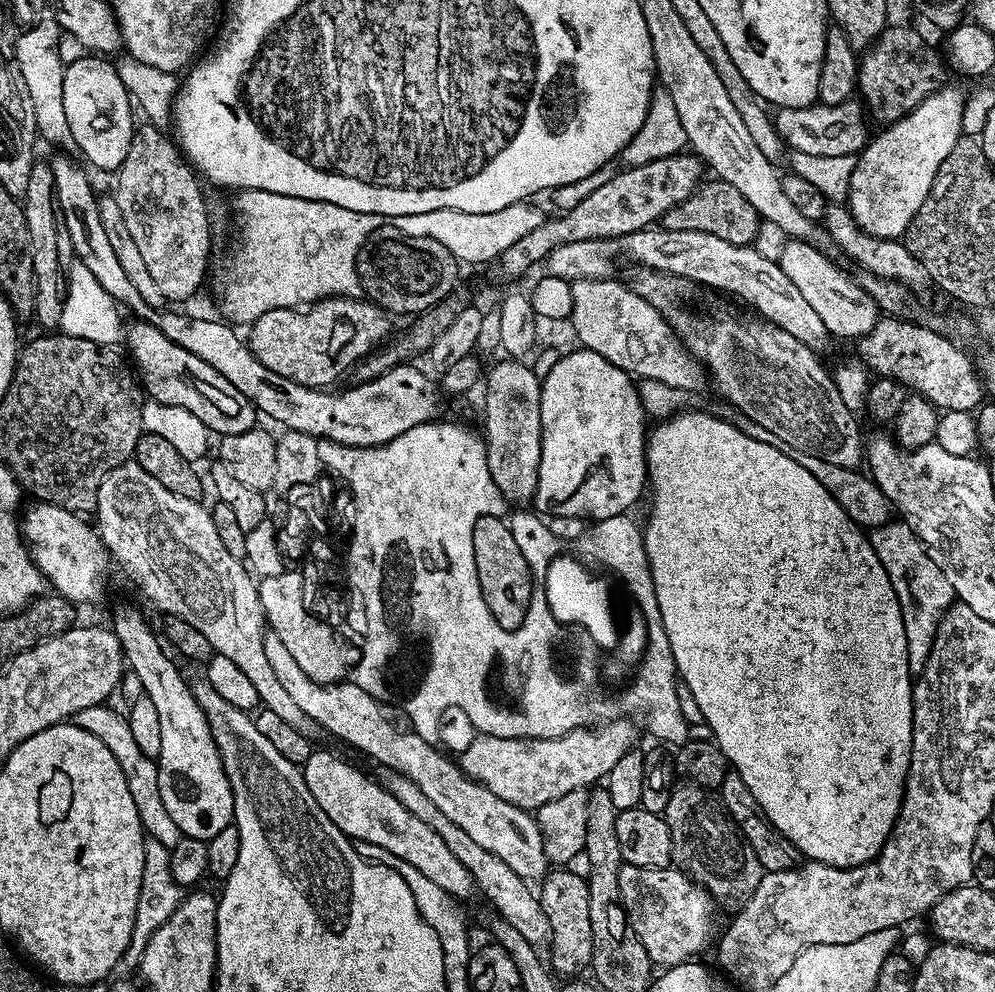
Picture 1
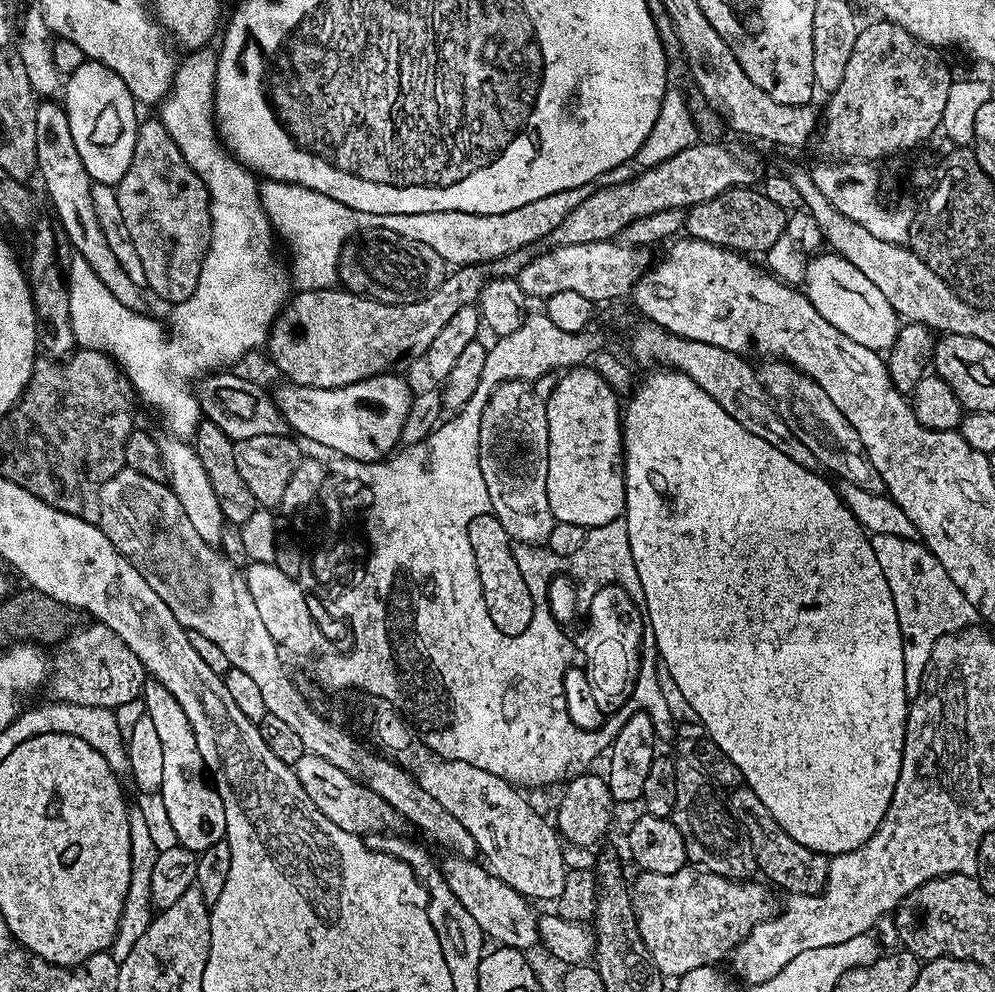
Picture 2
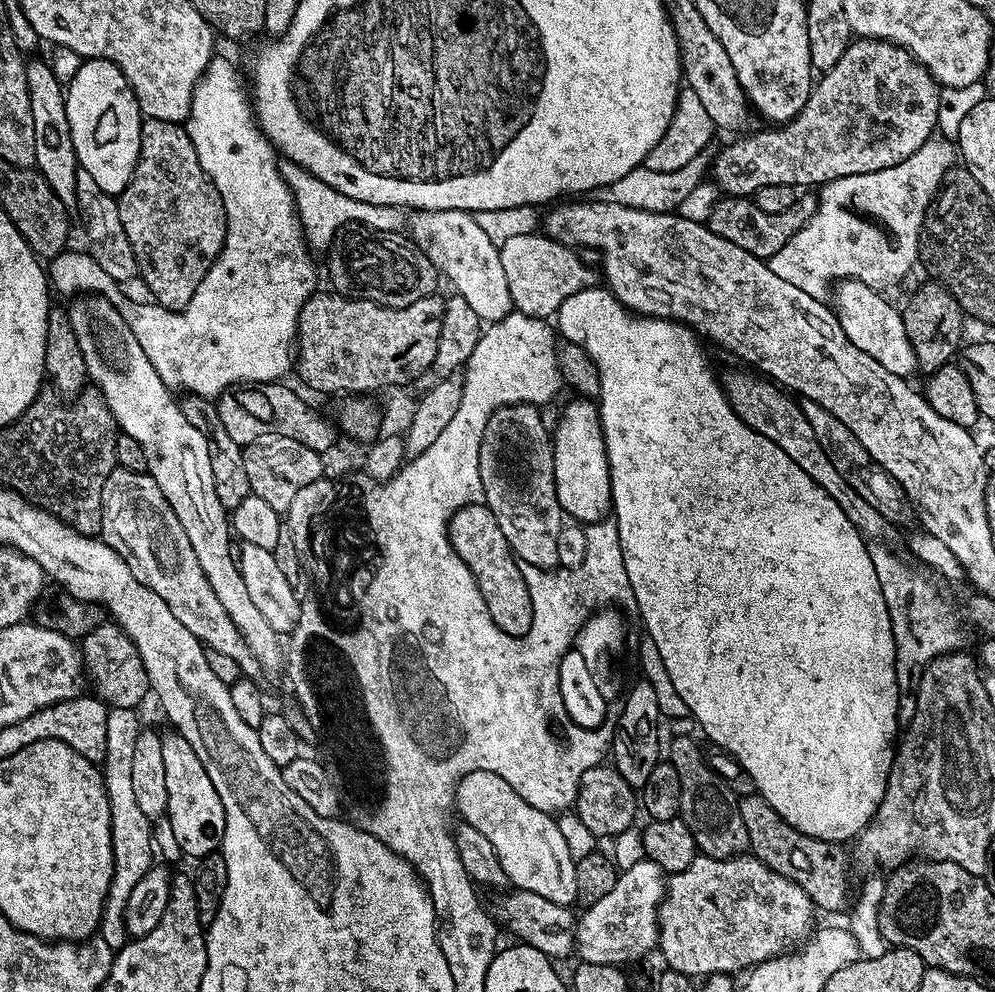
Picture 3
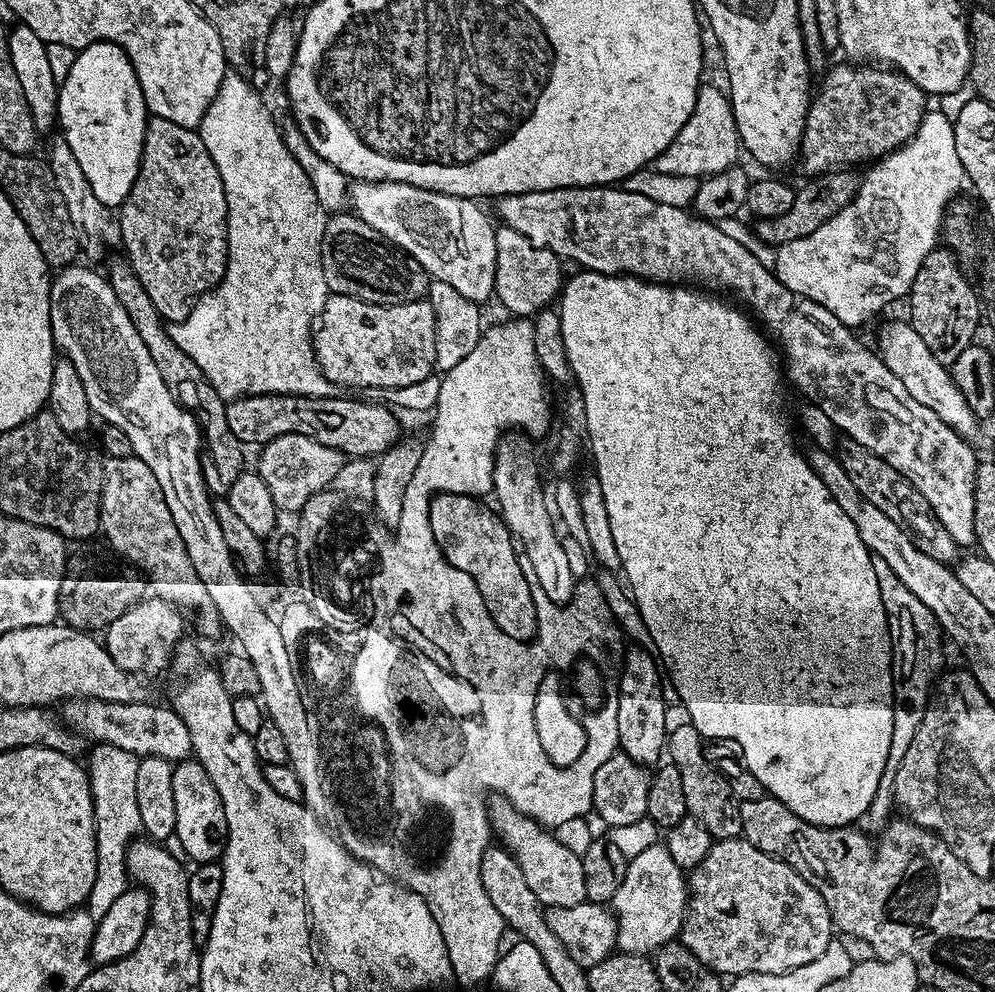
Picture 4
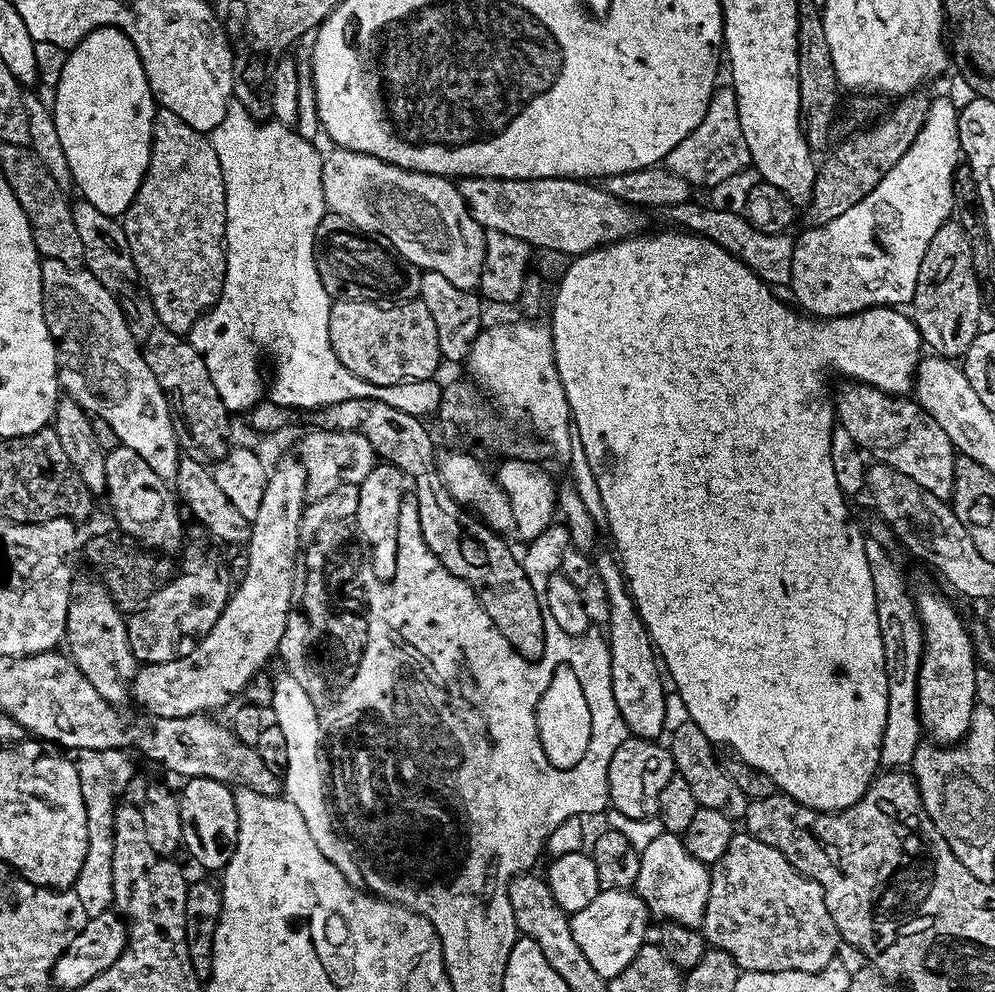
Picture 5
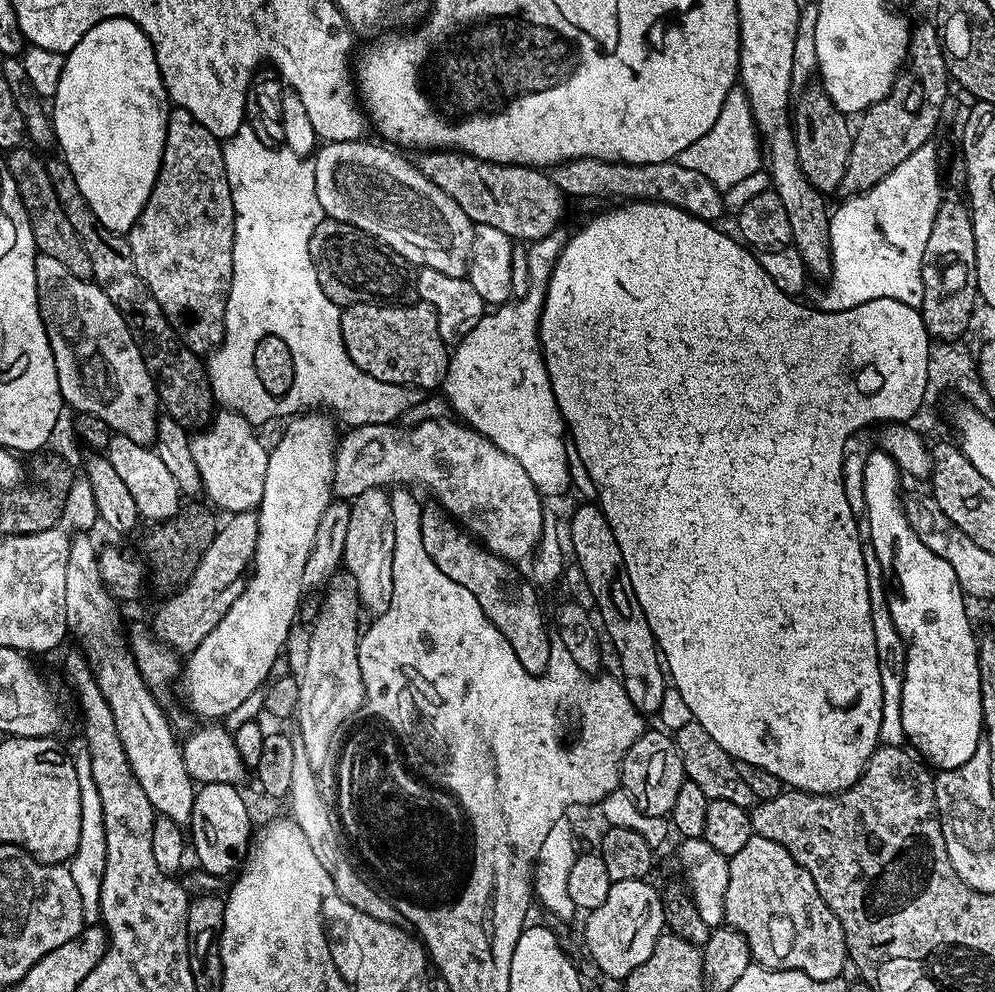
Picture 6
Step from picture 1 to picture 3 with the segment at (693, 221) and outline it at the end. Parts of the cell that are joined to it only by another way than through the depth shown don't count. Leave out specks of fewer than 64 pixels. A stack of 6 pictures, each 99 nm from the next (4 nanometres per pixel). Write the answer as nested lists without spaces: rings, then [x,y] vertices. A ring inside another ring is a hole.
[[[725,195],[720,198],[706,221],[710,230],[718,234],[718,238],[726,238],[726,242],[734,242],[734,246],[742,246],[746,254],[754,254],[759,260],[767,262],[771,256],[778,254],[798,230],[806,226],[816,212],[817,197],[801,195],[790,206],[790,210],[781,210],[779,214],[766,214],[766,210],[758,210],[755,199],[746,196]]]

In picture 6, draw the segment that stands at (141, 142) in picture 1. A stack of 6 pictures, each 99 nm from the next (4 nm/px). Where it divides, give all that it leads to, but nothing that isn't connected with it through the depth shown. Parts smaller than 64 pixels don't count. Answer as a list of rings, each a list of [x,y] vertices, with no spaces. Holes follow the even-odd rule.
[[[173,107],[168,114],[168,129],[166,130],[166,146],[162,154],[162,162],[160,163],[160,173],[154,182],[154,190],[150,190],[150,198],[146,202],[146,206],[142,210],[142,214],[138,218],[138,222],[134,222],[134,226],[128,233],[128,245],[130,246],[130,254],[134,258],[134,266],[136,272],[142,278],[142,282],[146,282],[146,286],[150,290],[150,294],[154,294],[154,298],[158,302],[158,306],[162,306],[162,314],[166,314],[166,318],[174,326],[174,330],[180,335],[180,340],[197,354],[211,353],[213,348],[218,347],[224,341],[224,315],[226,314],[226,302],[230,294],[230,286],[232,285],[232,271],[234,270],[234,222],[236,221],[236,211],[234,210],[234,198],[232,197],[232,187],[226,178],[226,166],[224,165],[224,149],[221,141],[216,139],[214,134],[210,134],[210,130],[206,130],[206,126],[202,126],[202,122],[198,122],[194,118],[194,114],[190,114],[186,110]]]

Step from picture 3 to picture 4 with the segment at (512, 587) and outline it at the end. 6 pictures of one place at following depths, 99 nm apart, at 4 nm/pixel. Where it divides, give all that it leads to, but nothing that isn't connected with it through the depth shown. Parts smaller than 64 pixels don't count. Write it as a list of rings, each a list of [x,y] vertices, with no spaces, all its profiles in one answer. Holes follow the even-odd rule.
[[[442,492],[433,496],[432,505],[428,507],[430,531],[444,557],[462,570],[462,574],[474,578],[478,594],[482,594],[482,602],[486,602],[486,610],[497,626],[510,638],[530,641],[538,626],[530,583],[520,565],[521,557],[512,533],[499,515],[484,503],[483,499],[466,494]]]

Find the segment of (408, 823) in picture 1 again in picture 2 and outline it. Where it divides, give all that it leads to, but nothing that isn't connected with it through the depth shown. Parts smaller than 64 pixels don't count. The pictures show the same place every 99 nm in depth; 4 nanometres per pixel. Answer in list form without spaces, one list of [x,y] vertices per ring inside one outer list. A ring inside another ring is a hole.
[[[305,752],[302,758],[298,758],[294,767],[302,790],[310,794],[314,806],[318,806],[318,810],[322,810],[322,814],[326,814],[330,822],[342,826],[342,830],[353,832],[355,836],[361,838],[367,837],[367,832],[387,833],[389,831],[387,828],[391,826],[392,820],[394,821],[392,807],[382,798],[378,798],[378,794],[366,790],[366,786],[354,782],[350,774],[342,774],[342,770],[326,762],[326,758],[318,758],[318,754],[309,752]],[[445,855],[445,860],[439,861],[440,870],[444,874],[444,881],[450,886],[454,898],[466,906],[470,918],[478,922],[489,941],[506,948],[529,950],[535,944],[541,943],[540,921],[538,912],[527,896],[518,890],[506,886],[502,878],[498,878],[483,863],[476,860],[464,860],[461,856]],[[481,864],[481,865],[480,865]],[[532,907],[532,908],[531,908]]]

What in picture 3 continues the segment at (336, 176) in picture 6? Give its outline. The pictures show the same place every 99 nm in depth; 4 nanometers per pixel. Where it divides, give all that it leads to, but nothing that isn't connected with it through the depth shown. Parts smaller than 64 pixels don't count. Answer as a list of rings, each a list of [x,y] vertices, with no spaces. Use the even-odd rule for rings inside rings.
[[[462,210],[417,211],[412,220],[410,239],[430,258],[430,262],[453,284],[455,295],[466,298],[474,314],[482,322],[495,322],[514,311],[510,286],[506,286],[506,273],[502,270],[500,249],[482,230],[479,219]]]

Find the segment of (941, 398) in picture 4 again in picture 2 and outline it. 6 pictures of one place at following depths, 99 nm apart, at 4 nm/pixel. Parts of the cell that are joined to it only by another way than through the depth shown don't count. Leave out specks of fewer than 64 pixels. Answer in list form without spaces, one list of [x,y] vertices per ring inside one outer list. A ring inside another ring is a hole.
[[[835,254],[816,256],[807,261],[804,270],[803,291],[808,301],[834,326],[834,330],[842,330],[846,338],[858,342],[858,346],[866,346],[870,350],[883,353],[891,349],[898,331],[898,317],[894,306],[886,302],[886,297],[858,270],[858,266],[850,266],[846,258]]]

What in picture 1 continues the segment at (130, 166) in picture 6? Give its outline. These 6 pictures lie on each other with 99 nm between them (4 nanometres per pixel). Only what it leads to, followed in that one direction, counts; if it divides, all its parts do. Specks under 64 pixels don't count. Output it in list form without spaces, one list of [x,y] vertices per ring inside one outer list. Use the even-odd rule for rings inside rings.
[[[85,54],[78,62],[67,65],[62,78],[62,97],[70,132],[81,152],[79,155],[93,169],[119,169],[132,141],[134,101],[126,86],[122,86],[122,78],[118,78],[115,63],[100,54]]]

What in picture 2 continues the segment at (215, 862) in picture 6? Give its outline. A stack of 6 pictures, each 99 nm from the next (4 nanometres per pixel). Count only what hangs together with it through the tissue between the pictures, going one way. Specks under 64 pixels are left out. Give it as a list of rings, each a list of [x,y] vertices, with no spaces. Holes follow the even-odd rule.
[[[149,679],[144,685],[142,699],[145,713],[154,721],[158,739],[162,742],[162,786],[159,794],[162,802],[166,802],[176,842],[199,854],[226,837],[226,810],[222,806],[222,798],[206,775],[202,754],[198,754],[198,742],[194,742],[194,730],[190,730],[190,718],[186,718],[170,690],[157,680]]]

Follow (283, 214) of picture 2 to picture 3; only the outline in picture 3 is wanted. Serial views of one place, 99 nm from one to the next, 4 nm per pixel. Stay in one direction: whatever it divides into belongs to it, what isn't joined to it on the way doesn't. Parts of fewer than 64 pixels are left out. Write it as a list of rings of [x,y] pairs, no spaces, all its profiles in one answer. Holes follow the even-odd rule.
[[[281,159],[279,165],[282,178],[292,192],[296,203],[296,214],[300,217],[300,224],[304,227],[304,238],[308,241],[309,249],[327,250],[332,245],[334,234],[338,229],[347,225],[358,223],[372,226],[377,223],[376,216],[380,212],[379,205],[355,200],[334,190],[334,186],[326,186],[326,182],[314,178],[314,174],[310,174],[292,160]]]

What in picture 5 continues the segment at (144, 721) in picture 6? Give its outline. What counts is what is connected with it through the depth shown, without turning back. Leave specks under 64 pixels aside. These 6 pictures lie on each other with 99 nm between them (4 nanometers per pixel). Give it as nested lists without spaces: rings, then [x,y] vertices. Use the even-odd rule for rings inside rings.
[[[84,576],[72,581],[72,600],[68,604],[66,652],[78,670],[106,698],[106,702],[124,706],[130,700],[132,681],[136,679],[138,662],[130,650],[128,622],[125,613],[112,600],[107,584]]]

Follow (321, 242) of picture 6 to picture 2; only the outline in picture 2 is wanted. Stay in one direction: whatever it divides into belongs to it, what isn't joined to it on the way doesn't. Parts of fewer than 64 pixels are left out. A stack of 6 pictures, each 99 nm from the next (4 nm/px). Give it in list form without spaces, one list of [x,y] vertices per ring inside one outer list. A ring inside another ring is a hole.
[[[386,226],[371,227],[353,236],[344,245],[340,255],[339,283],[347,291],[383,304],[412,304],[442,286],[446,261],[441,249],[430,244],[419,244],[396,232],[391,232]]]

